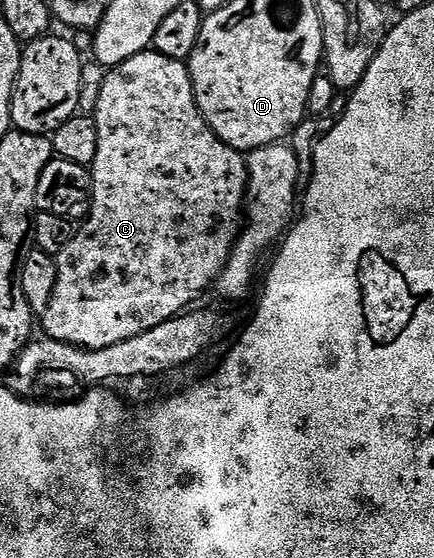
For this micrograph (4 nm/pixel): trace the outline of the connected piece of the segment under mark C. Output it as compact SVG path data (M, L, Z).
M148 51L138 53L121 65L116 65L103 81L99 89L99 98L95 101L93 116L99 131L97 159L91 170L91 212L78 226L75 237L57 255L57 281L47 309L41 313L41 329L52 341L64 341L66 345L75 345L79 349L104 349L113 347L113 343L125 343L145 331L153 331L161 323L190 310L195 301L210 285L216 284L235 248L241 232L241 214L245 209L247 196L247 163L244 154L229 147L207 126L202 110L195 101L195 91L191 82L191 70L177 59Z

